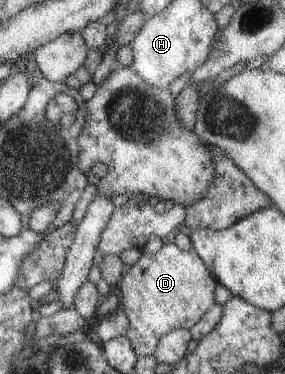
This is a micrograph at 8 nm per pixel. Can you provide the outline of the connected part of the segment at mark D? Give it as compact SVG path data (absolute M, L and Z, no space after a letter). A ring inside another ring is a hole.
M174 243L163 244L156 253L143 253L136 264L126 267L126 271L118 282L118 296L129 320L125 335L130 339L137 358L152 355L163 334L175 328L190 329L194 326L215 303L216 284L217 280L195 250L183 251Z

